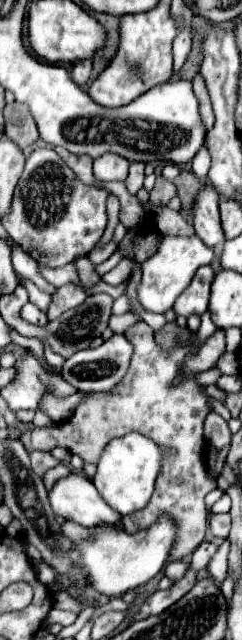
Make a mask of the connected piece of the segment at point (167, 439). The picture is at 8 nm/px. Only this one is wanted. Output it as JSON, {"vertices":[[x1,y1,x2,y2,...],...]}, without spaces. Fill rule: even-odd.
{"vertices":[[138,321,126,329,124,337,134,345,134,357,130,361,126,377,118,381,114,389,106,393,86,393,70,419,54,423,50,427,36,427,28,433,22,433,18,439,28,453,34,449,50,451,52,447,64,447,86,463,96,463,100,459,102,447,114,437,124,437,126,433,136,431,152,439,164,451,160,469,162,475,158,475,152,499,146,509,124,517,122,525,128,533,136,533,140,527,152,525,158,513,172,515,182,527,190,527,190,531,180,531,178,545,170,553,172,559,184,559,204,539,208,523,208,507,204,503,204,497,216,489,216,479,208,473,204,463,204,421,212,407,208,403,210,397,206,395,204,387,196,381,196,373,216,367,216,361,226,351,226,333,216,329,214,335,210,335,204,343,198,343,196,333,192,333,188,343,176,337,174,347,164,349,156,343,154,329,144,321],[180,373,182,381,170,387,170,383]]}

